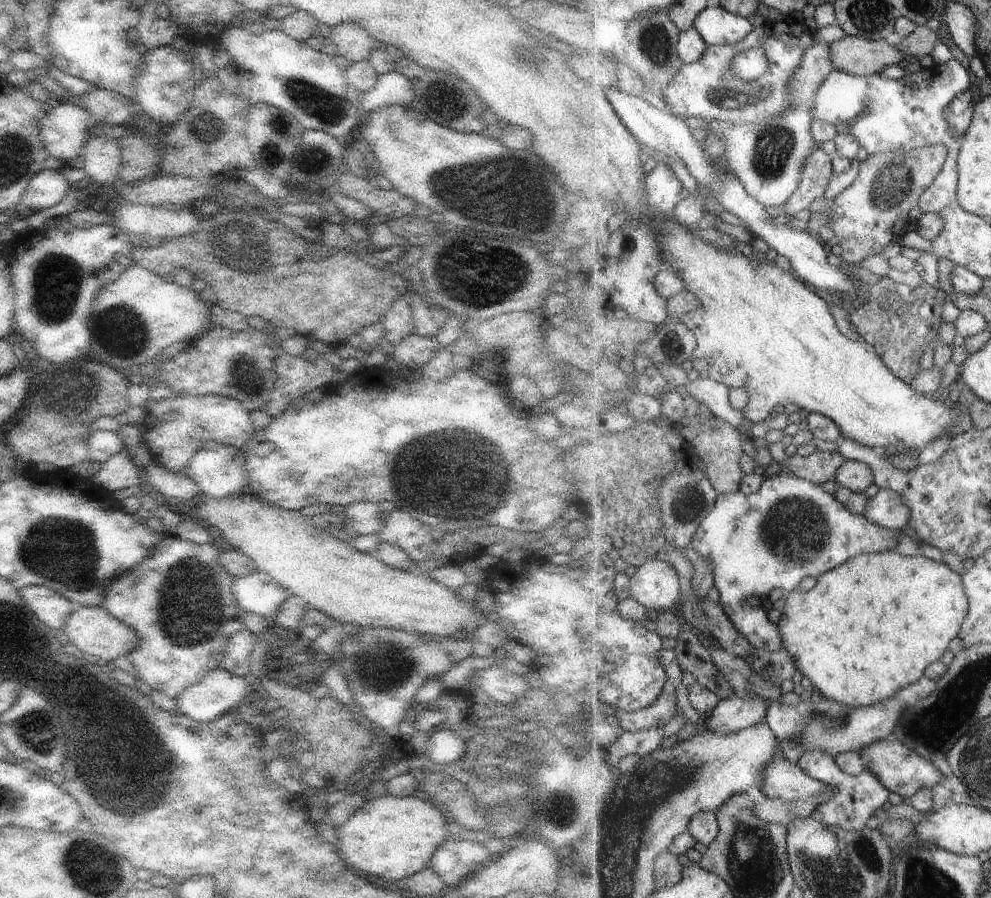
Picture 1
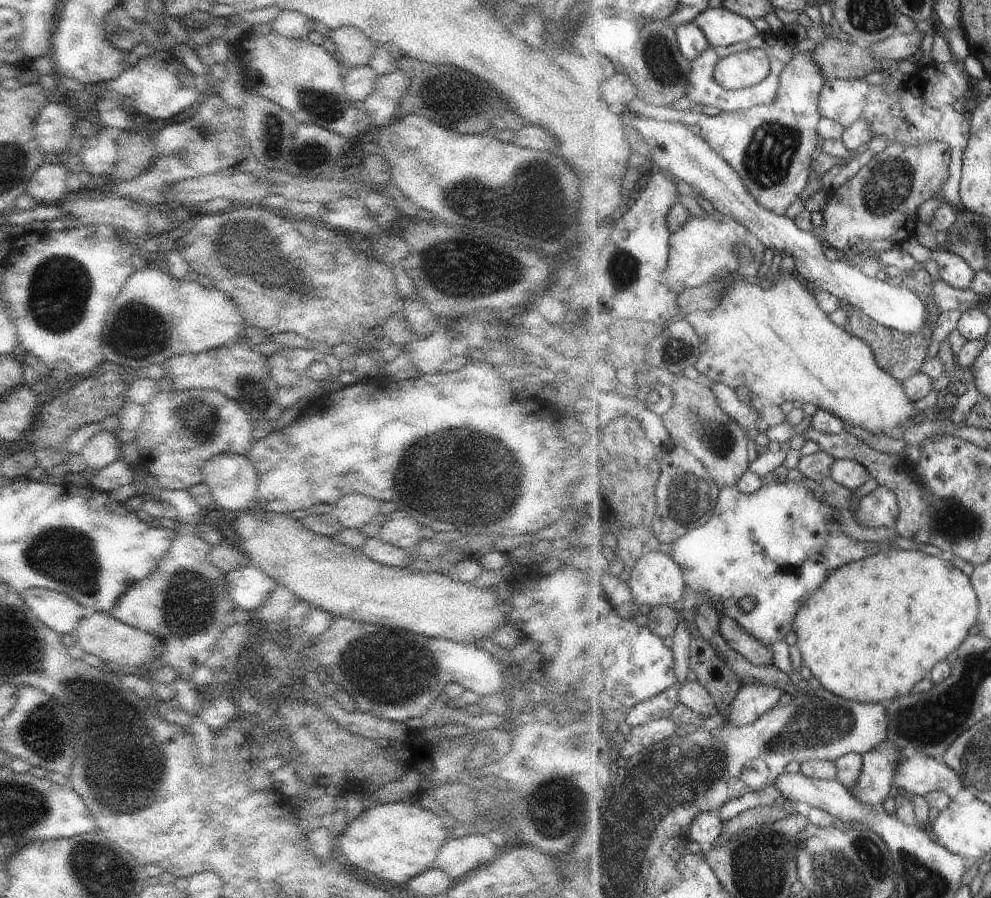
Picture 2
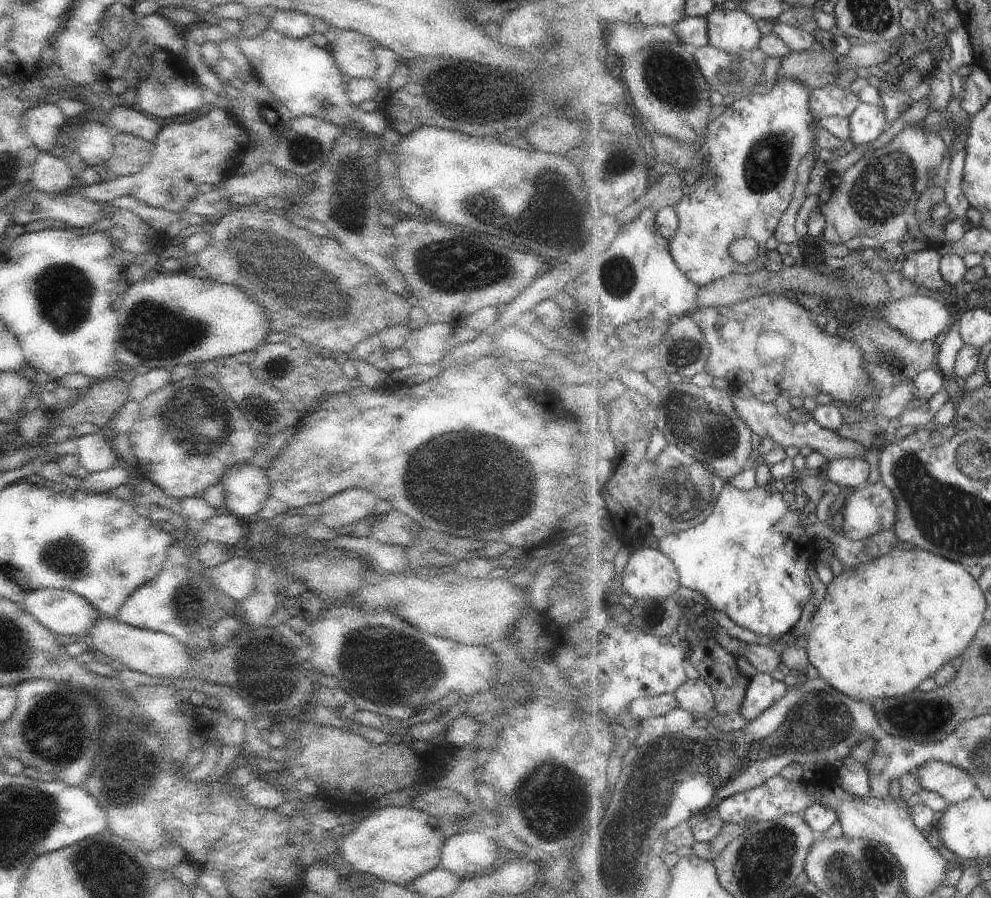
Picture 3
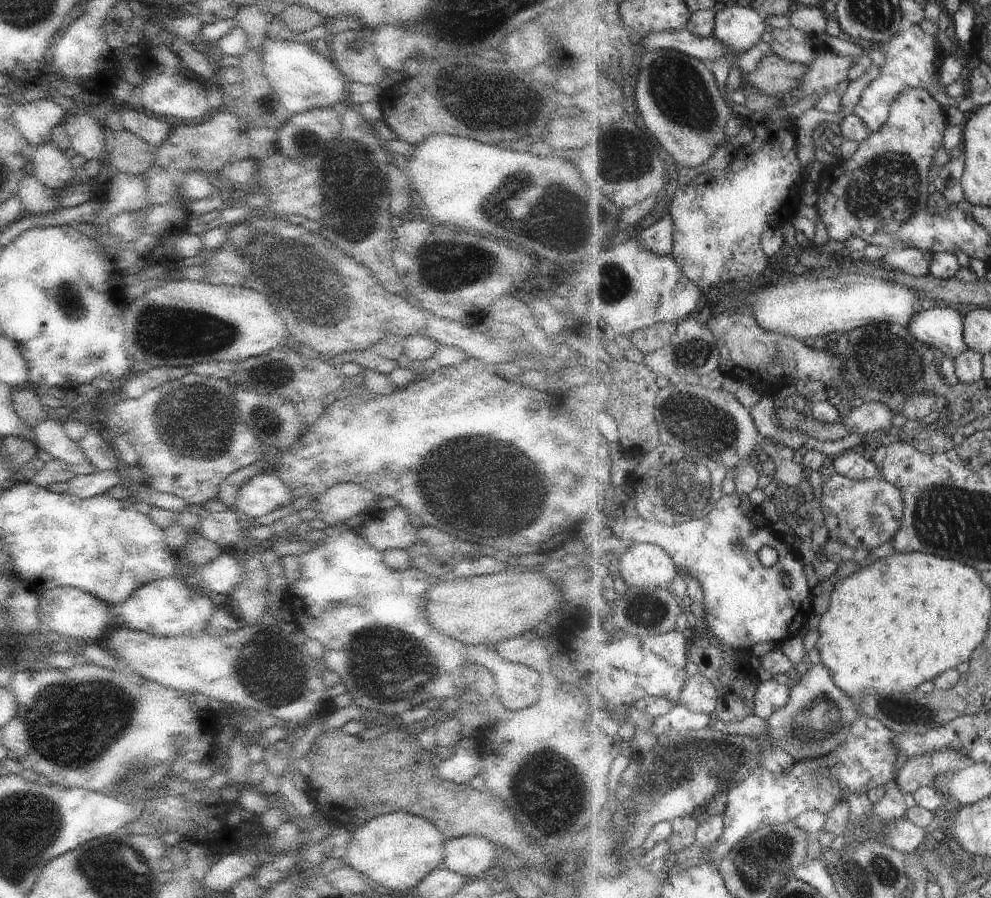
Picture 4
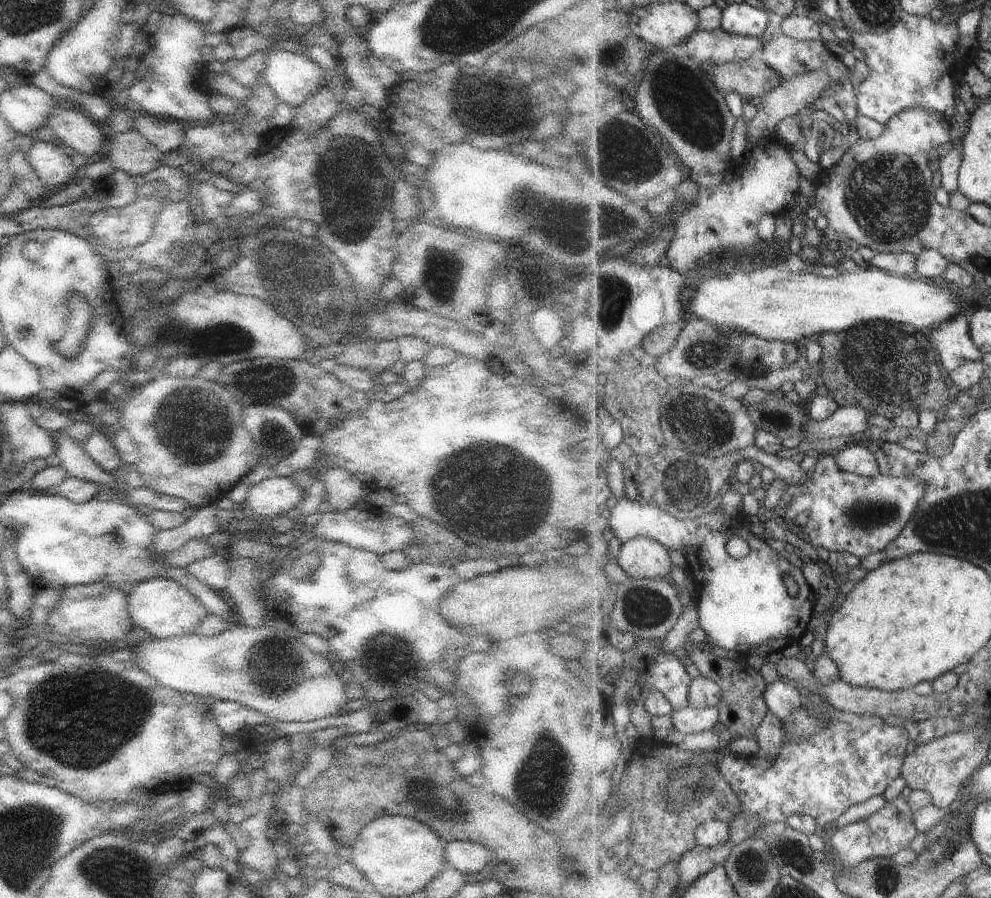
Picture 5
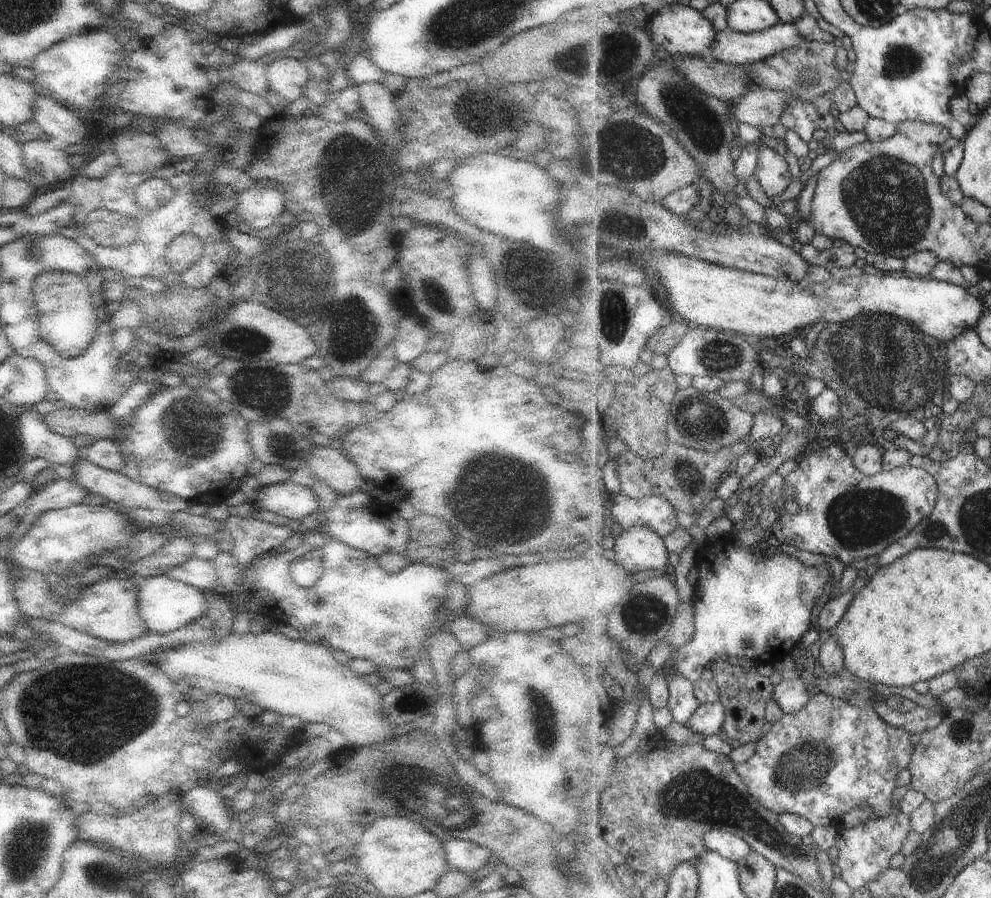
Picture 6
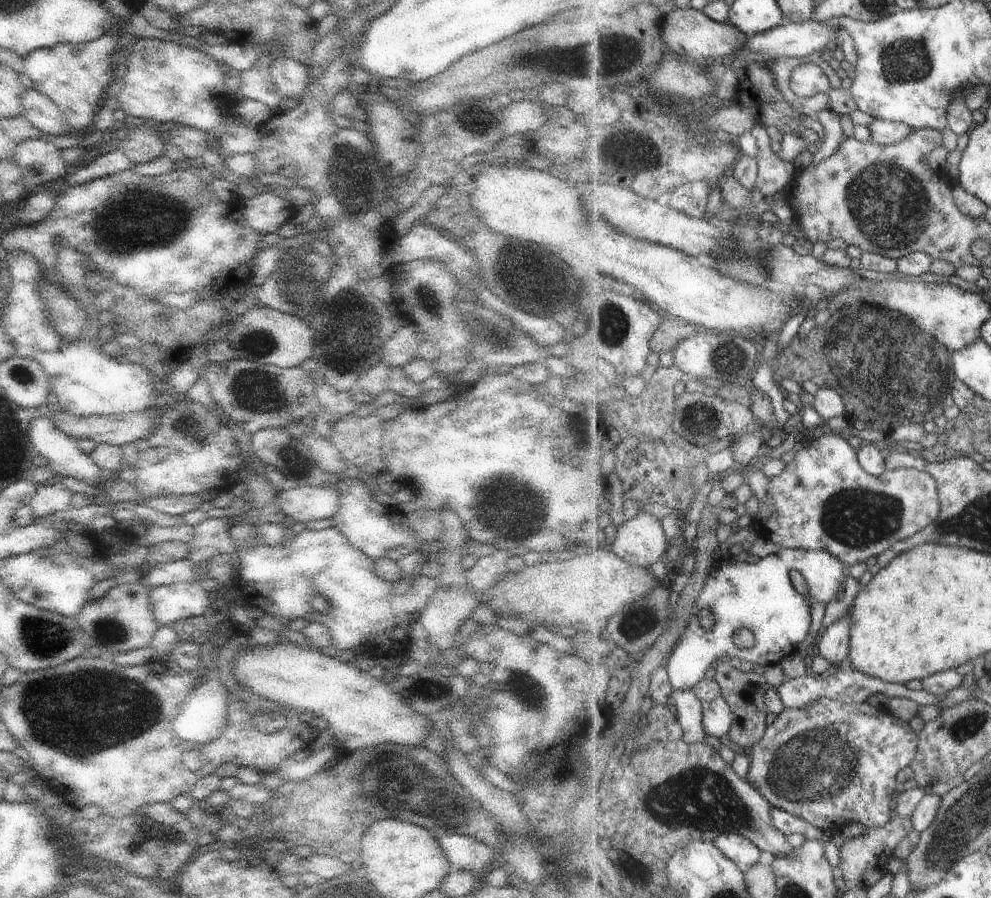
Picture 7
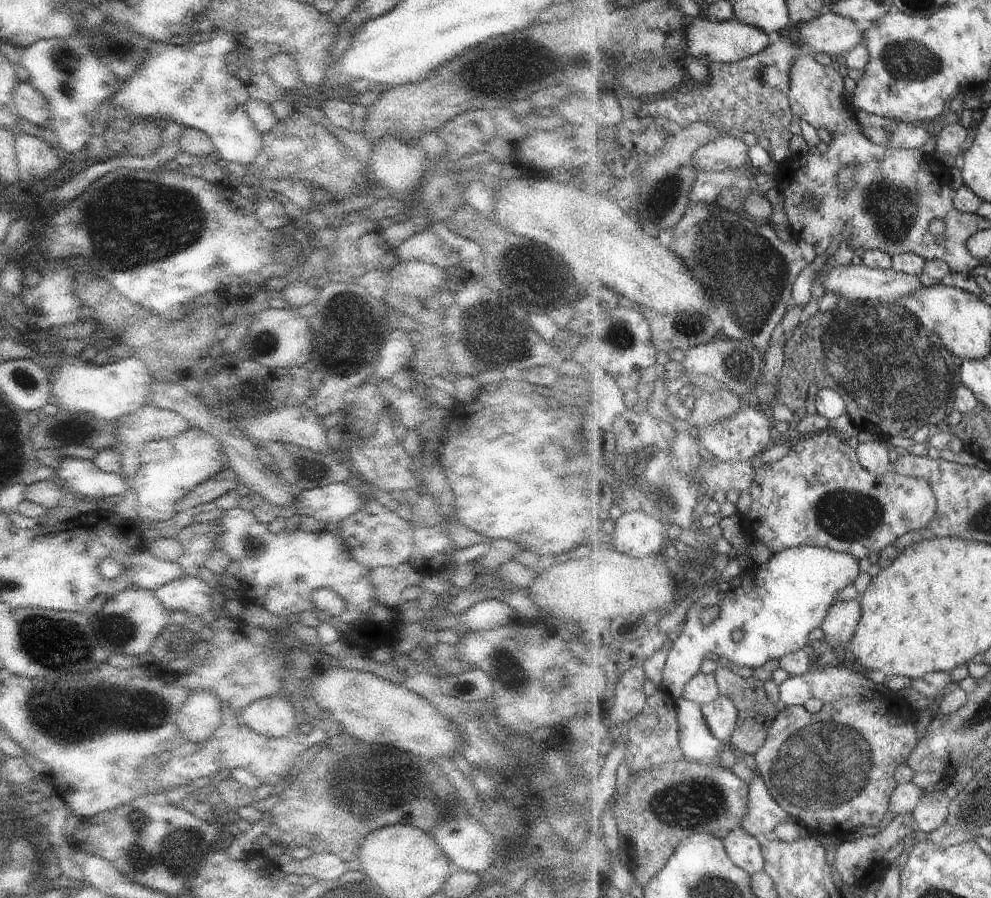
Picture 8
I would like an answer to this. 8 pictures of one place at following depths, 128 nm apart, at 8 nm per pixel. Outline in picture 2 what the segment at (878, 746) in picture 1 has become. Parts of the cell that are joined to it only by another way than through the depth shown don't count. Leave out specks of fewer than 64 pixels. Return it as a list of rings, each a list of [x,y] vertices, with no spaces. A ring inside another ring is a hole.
[[[916,753],[905,755],[894,785],[898,794],[909,797],[942,791],[954,798],[965,788],[962,777],[941,759]]]

